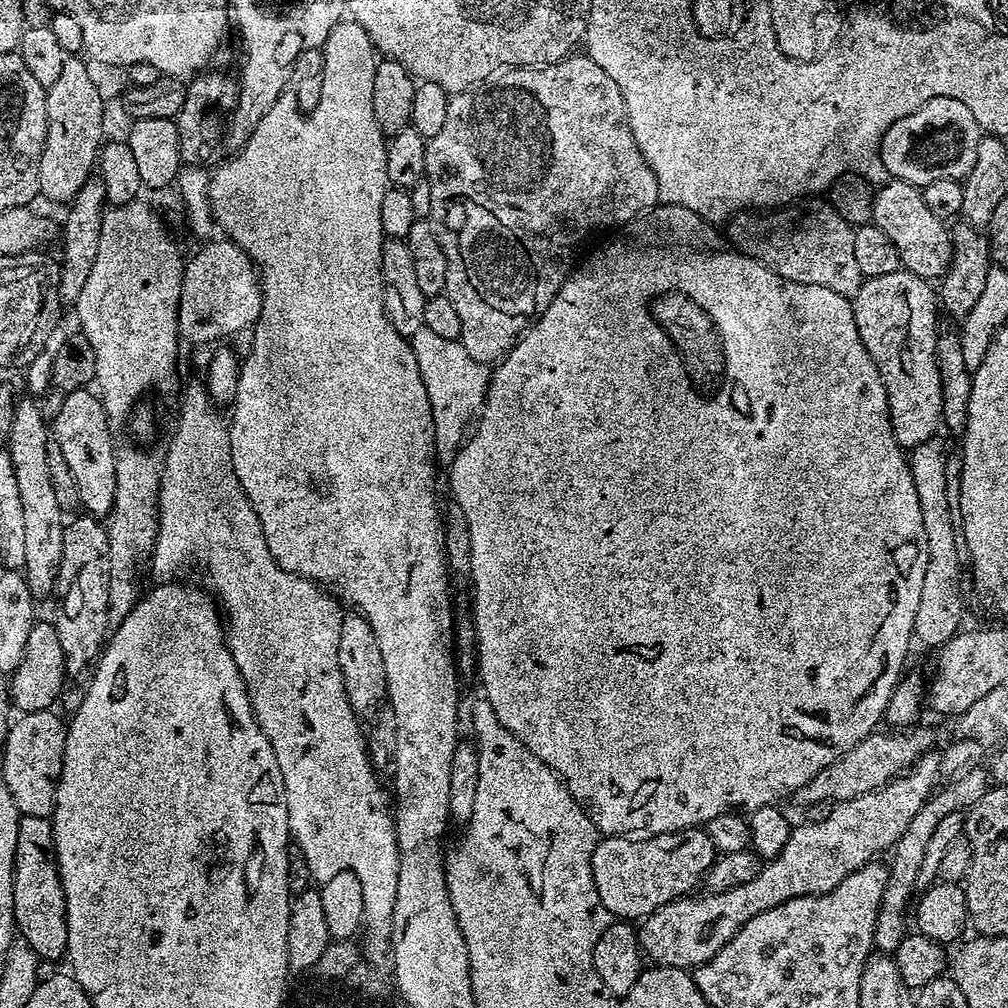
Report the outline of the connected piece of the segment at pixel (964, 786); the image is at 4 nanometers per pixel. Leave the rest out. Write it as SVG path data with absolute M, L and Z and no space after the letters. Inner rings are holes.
M978 766L968 768L963 774L949 779L947 783L948 785L944 789L941 787L939 790L933 791L929 800L922 806L922 810L918 810L918 814L914 814L914 818L910 818L910 826L906 826L902 838L898 838L898 842L890 849L892 860L887 861L888 881L882 894L872 939L877 953L894 954L909 931L910 905L918 892L916 886L918 870L922 870L922 858L926 858L926 846L930 846L930 838L934 838L934 830L938 830L938 822L942 822L942 818L946 818L946 814L964 812L977 804L988 793L990 787L990 780L985 769L983 772Z

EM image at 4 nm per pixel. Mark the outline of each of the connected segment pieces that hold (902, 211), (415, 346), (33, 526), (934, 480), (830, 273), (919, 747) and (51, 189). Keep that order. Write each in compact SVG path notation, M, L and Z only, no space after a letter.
M889 179L875 189L872 201L871 223L887 234L890 242L898 246L903 271L912 272L929 282L943 277L952 260L952 237L945 221L934 218L927 208L923 191L915 184Z
M426 327L411 336L410 343L418 362L418 374L422 374L422 382L426 386L426 398L430 398L437 457L441 461L450 462L460 451L484 406L484 399L488 397L489 365L474 362L459 340L438 338L438 334Z
M32 398L17 399L16 409L14 410L14 430L10 430L10 438L8 439L7 452L12 456L14 466L14 477L15 481L18 482L19 497L22 500L22 511L23 511L23 537L26 538L26 558L25 564L22 569L22 575L24 581L30 586L33 597L40 598L40 596L48 596L52 591L57 591L58 581L60 579L60 563L62 562L62 542L64 541L64 529L66 527L66 519L60 513L60 496L56 493L56 480L52 477L52 456L48 453L48 444L50 448L50 424L49 421L45 420L44 413L41 405Z
M933 438L931 440L927 440L925 443L919 444L916 448L911 451L909 457L909 464L911 466L911 476L914 478L914 486L915 490L918 493L919 505L922 511L922 522L923 529L926 530L926 544L927 544L927 566L925 577L922 582L922 591L921 591L921 601L918 602L918 610L915 614L915 630L913 635L915 639L919 642L919 640L928 645L933 646L933 648L939 648L941 645L946 643L950 637L956 635L957 632L961 629L962 622L962 612L964 610L964 604L962 602L962 582L960 580L960 556L962 560L962 552L960 549L960 542L958 539L958 528L956 525L956 520L954 517L954 504L950 502L950 494L948 492L948 466L946 464L946 452L944 450L943 444L939 441L938 438Z
M827 202L800 207L804 206L785 206L767 214L733 216L726 224L731 247L790 282L826 286L826 290L834 290L834 294L854 298L862 277L854 258L853 225L844 221Z
M920 727L887 730L888 732L877 730L870 733L862 742L858 742L858 746L854 746L854 750L842 754L842 758L830 762L830 766L818 770L818 774L794 794L794 800L797 800L801 804L800 808L804 810L812 803L853 800L886 786L897 776L905 775L921 756L933 751L935 745L932 744L936 740L935 734L928 728Z
M70 58L62 69L62 78L47 89L48 129L40 163L40 196L56 204L67 205L82 190L82 182L93 175L104 137L104 100L92 72L80 61Z

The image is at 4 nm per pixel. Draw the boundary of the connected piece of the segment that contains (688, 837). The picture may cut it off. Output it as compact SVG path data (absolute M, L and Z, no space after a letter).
M703 827L643 838L604 836L592 855L594 886L609 917L640 922L662 906L695 893L692 891L701 887L717 855L714 842L710 842Z

